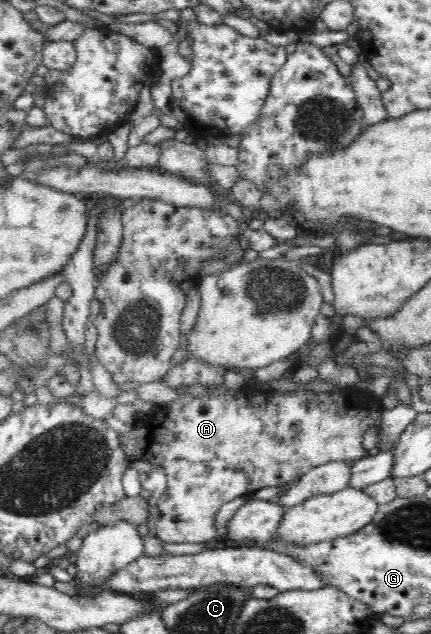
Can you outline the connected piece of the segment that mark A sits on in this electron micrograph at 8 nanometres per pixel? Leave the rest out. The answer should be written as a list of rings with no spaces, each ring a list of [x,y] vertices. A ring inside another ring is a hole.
[[[335,387],[334,392],[326,392],[320,394],[313,393],[274,393],[264,389],[264,392],[268,392],[266,397],[266,409],[262,409],[262,403],[256,403],[256,409],[236,409],[234,403],[238,398],[239,393],[234,393],[230,390],[224,393],[218,393],[216,395],[204,394],[201,397],[192,397],[191,395],[180,395],[180,397],[167,406],[154,408],[154,411],[149,414],[140,414],[138,421],[131,427],[132,429],[126,435],[120,435],[120,442],[124,445],[124,451],[126,452],[126,459],[128,463],[132,463],[136,460],[147,461],[151,463],[152,469],[149,473],[155,470],[157,466],[163,467],[168,480],[168,486],[165,493],[157,500],[157,506],[160,511],[159,518],[154,519],[151,524],[156,528],[156,537],[158,537],[164,543],[203,543],[212,541],[217,537],[216,534],[216,515],[220,511],[220,507],[224,503],[230,503],[230,501],[238,500],[242,501],[244,497],[256,493],[260,489],[266,487],[285,487],[287,488],[294,483],[298,478],[308,473],[308,471],[315,467],[324,465],[328,462],[342,461],[342,460],[359,460],[366,455],[370,455],[370,451],[366,451],[362,441],[364,439],[364,433],[370,428],[370,425],[376,421],[376,425],[379,426],[378,443],[374,449],[374,453],[385,452],[388,450],[394,451],[394,447],[384,445],[381,442],[381,430],[382,430],[382,409],[380,398],[374,398],[369,394],[360,391],[356,387],[340,388]]]

